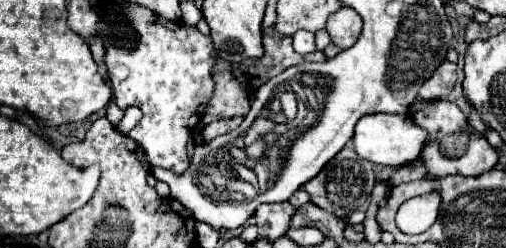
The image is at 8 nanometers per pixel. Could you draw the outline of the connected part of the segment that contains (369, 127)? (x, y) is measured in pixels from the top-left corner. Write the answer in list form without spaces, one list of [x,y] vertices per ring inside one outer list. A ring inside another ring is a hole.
[[[373,113],[373,115],[365,115],[357,123],[355,135],[353,135],[353,145],[355,145],[355,151],[359,153],[359,157],[363,157],[375,165],[401,167],[401,165],[409,165],[421,157],[421,149],[427,143],[427,135],[429,133],[425,133],[425,129],[421,129],[409,117],[409,113],[401,113],[401,115]]]

